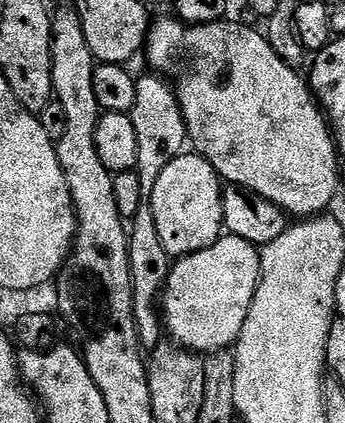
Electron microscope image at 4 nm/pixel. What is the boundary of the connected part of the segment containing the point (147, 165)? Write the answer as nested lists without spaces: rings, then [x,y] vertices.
[[[153,73],[136,80],[137,92],[131,120],[137,134],[138,165],[136,175],[141,181],[140,208],[131,220],[128,234],[131,288],[133,289],[134,321],[137,325],[139,345],[150,353],[163,341],[163,322],[159,302],[172,269],[171,256],[161,244],[152,213],[152,191],[162,169],[184,152],[189,136],[184,123],[183,110],[174,88],[162,77]]]

